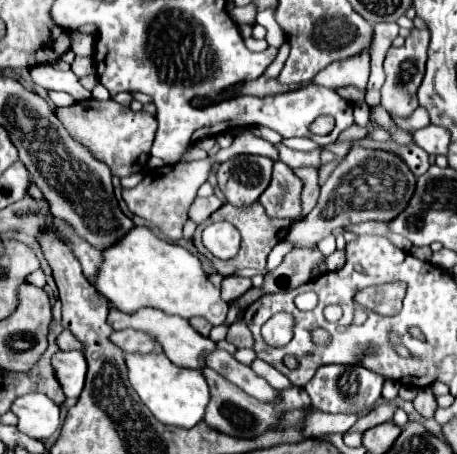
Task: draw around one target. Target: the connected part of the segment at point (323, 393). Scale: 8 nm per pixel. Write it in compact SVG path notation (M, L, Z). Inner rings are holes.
M330 364L330 366L322 366L318 368L316 376L304 386L306 392L310 394L310 400L316 408L320 408L322 412L330 412L330 414L360 414L364 410L368 410L370 406L376 404L376 400L380 398L380 390L382 390L384 378L368 372L362 366L344 366L344 364Z

